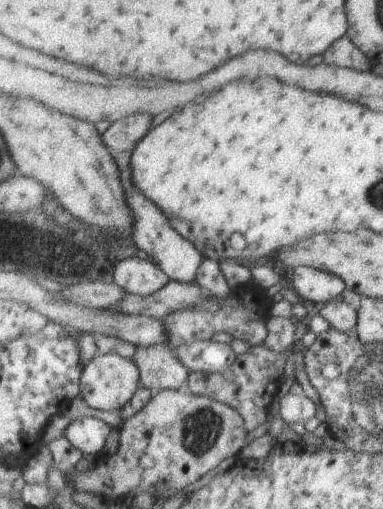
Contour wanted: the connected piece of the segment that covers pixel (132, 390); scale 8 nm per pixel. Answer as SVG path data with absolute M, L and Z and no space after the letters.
M96 353L84 367L81 378L81 396L89 407L103 411L119 411L137 393L141 386L140 379L140 369L133 360L119 354Z

